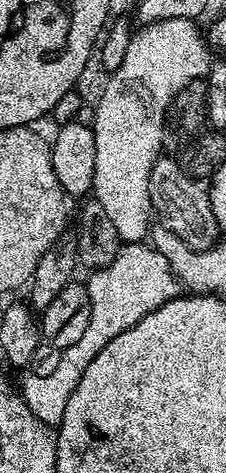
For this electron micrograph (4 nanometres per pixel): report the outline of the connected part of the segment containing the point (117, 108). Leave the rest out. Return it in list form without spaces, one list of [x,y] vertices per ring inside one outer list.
[[[194,19],[157,20],[155,23],[140,26],[131,36],[131,44],[129,45],[128,51],[125,53],[125,61],[121,61],[121,65],[116,71],[110,72],[108,79],[111,80],[104,85],[103,92],[99,95],[99,104],[95,107],[95,120],[93,120],[95,144],[97,145],[97,161],[95,162],[95,172],[93,173],[93,185],[91,186],[91,190],[93,192],[93,197],[101,205],[101,209],[105,209],[105,217],[109,217],[109,221],[113,221],[113,229],[117,229],[120,240],[126,245],[120,246],[117,257],[113,257],[113,261],[109,261],[109,265],[92,270],[90,274],[88,274],[91,276],[89,276],[88,279],[85,279],[85,286],[89,293],[89,305],[91,306],[89,309],[89,326],[85,328],[85,334],[83,334],[75,344],[62,348],[58,366],[53,369],[53,373],[49,373],[46,377],[41,377],[34,373],[27,373],[27,376],[23,379],[23,387],[21,386],[23,400],[29,405],[33,417],[37,417],[43,424],[52,429],[58,428],[59,422],[65,417],[65,405],[69,401],[69,397],[73,397],[73,389],[77,389],[77,381],[81,381],[81,373],[85,373],[85,369],[89,369],[89,361],[93,361],[93,357],[97,357],[97,353],[101,353],[101,349],[105,349],[105,345],[109,345],[109,341],[113,341],[113,337],[125,333],[125,329],[133,329],[133,325],[137,325],[137,321],[141,321],[141,317],[153,313],[153,309],[159,309],[161,305],[165,305],[169,301],[180,298],[180,281],[178,277],[174,275],[174,271],[170,268],[165,257],[163,257],[161,253],[158,252],[158,249],[153,247],[150,242],[135,242],[137,242],[138,239],[145,238],[146,240],[148,238],[149,228],[153,223],[153,208],[151,206],[151,198],[149,197],[149,173],[153,169],[155,160],[160,158],[161,152],[165,147],[165,120],[171,106],[171,101],[175,98],[175,94],[178,93],[181,88],[185,85],[189,85],[193,81],[202,80],[209,70],[209,58],[207,59],[208,52],[206,50],[204,50],[205,52],[199,51],[199,39],[201,43],[201,35],[200,32],[199,35],[195,32],[195,26],[197,26],[197,23]]]

